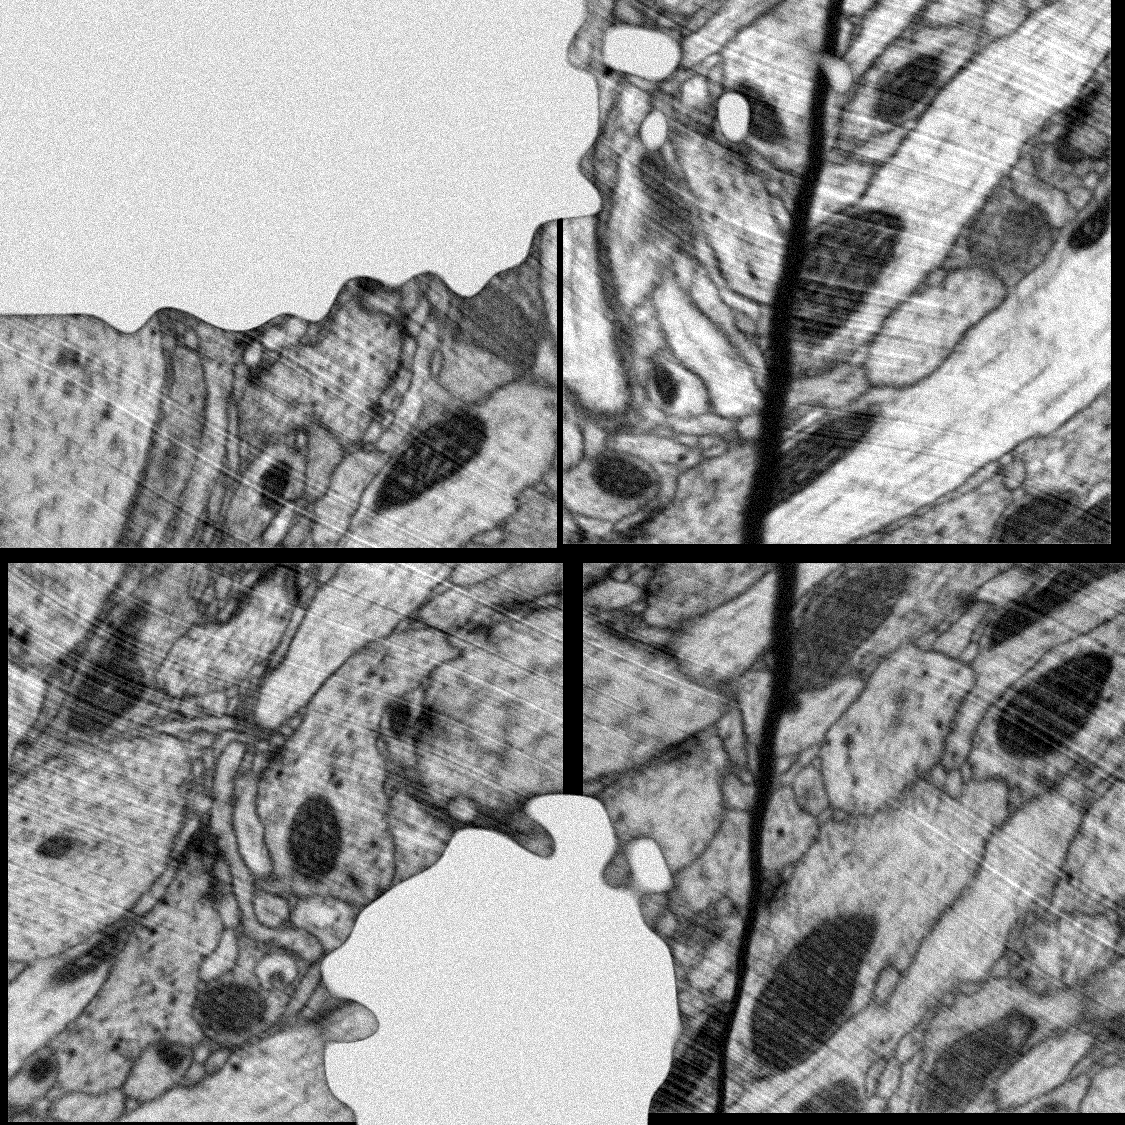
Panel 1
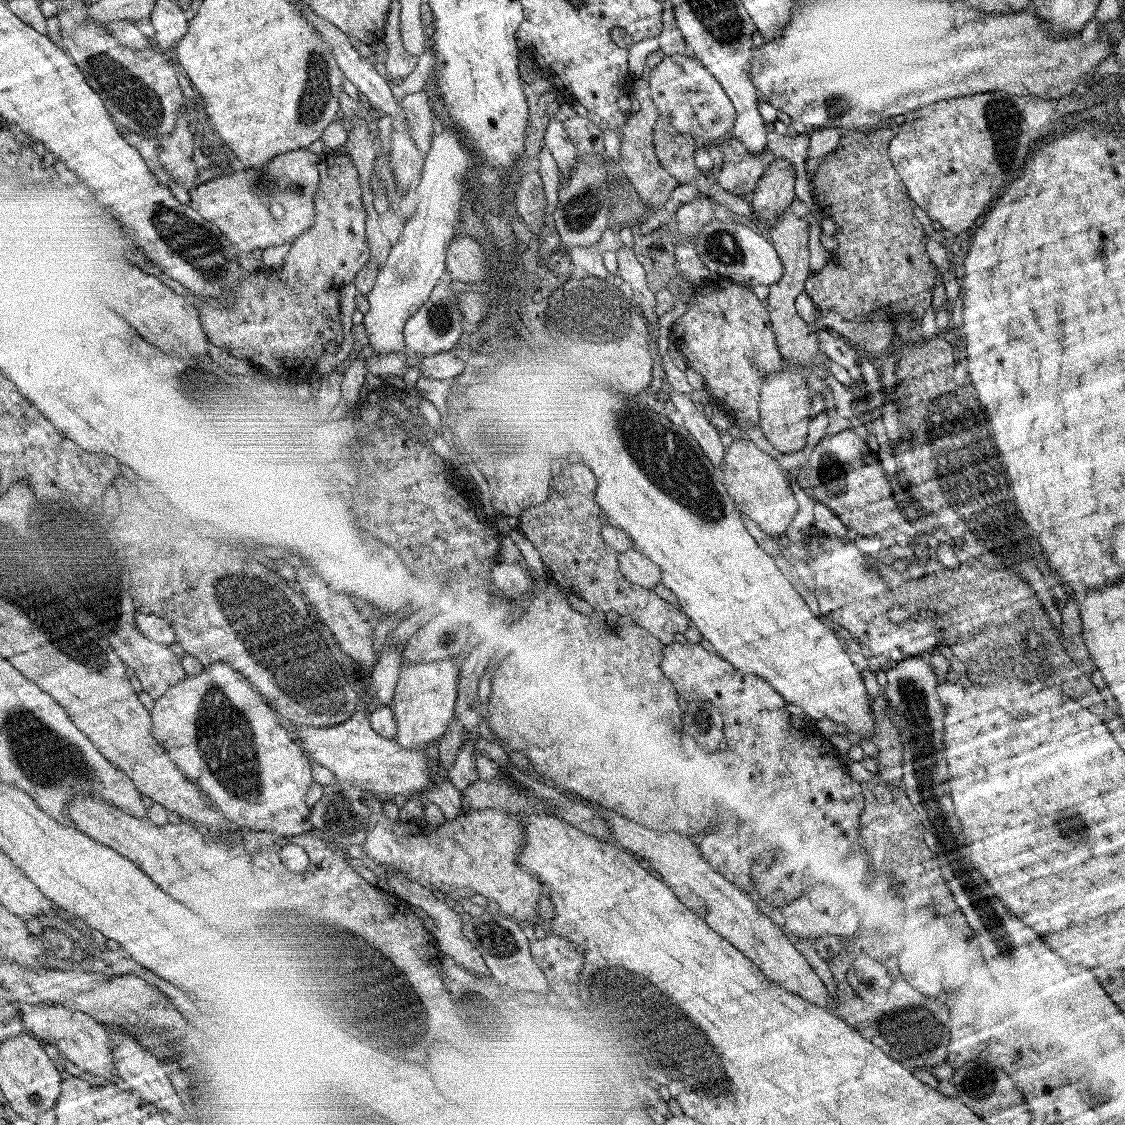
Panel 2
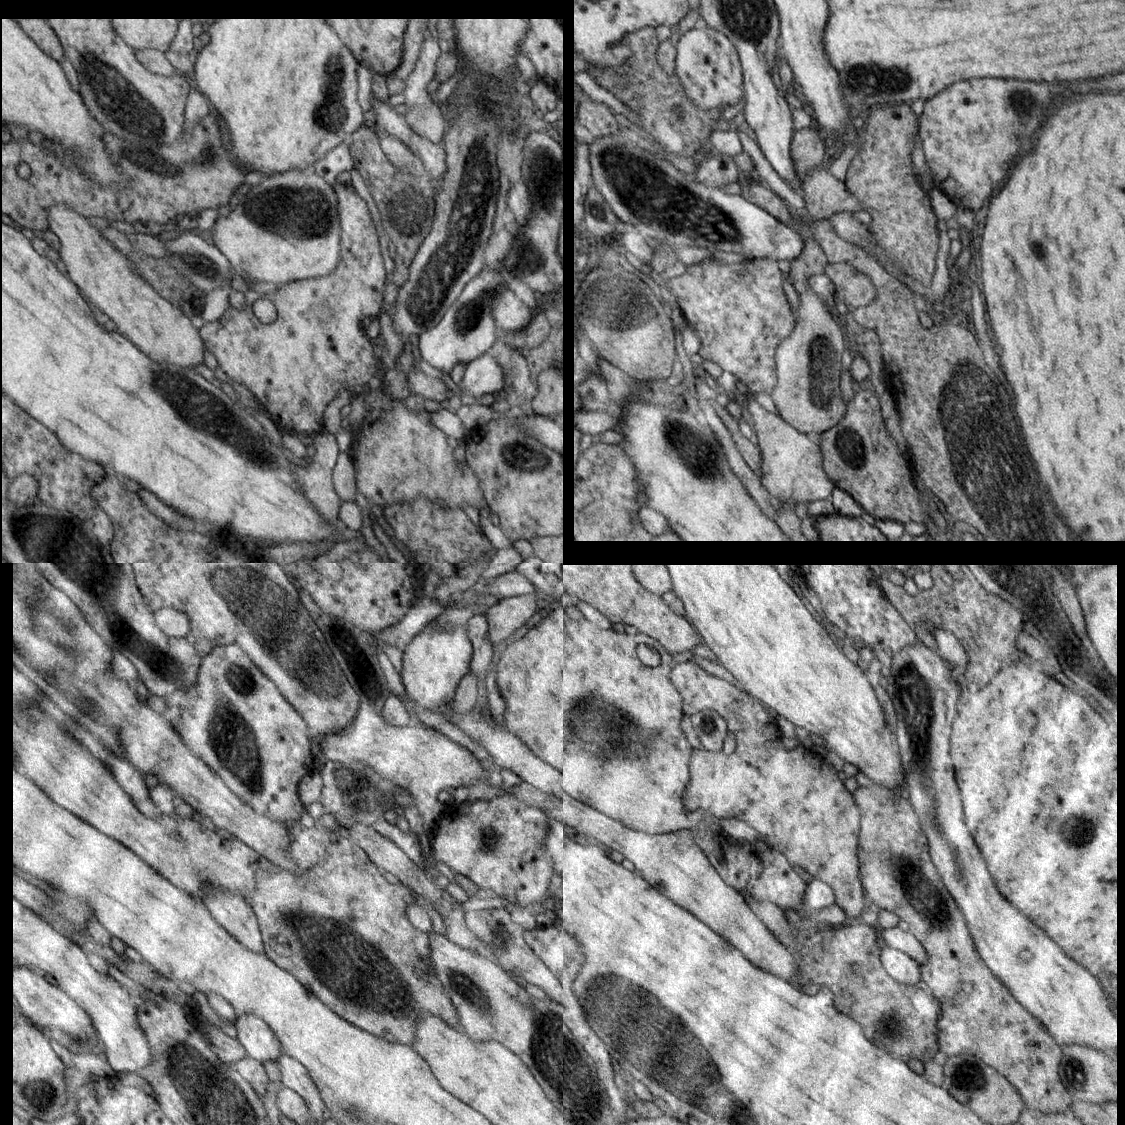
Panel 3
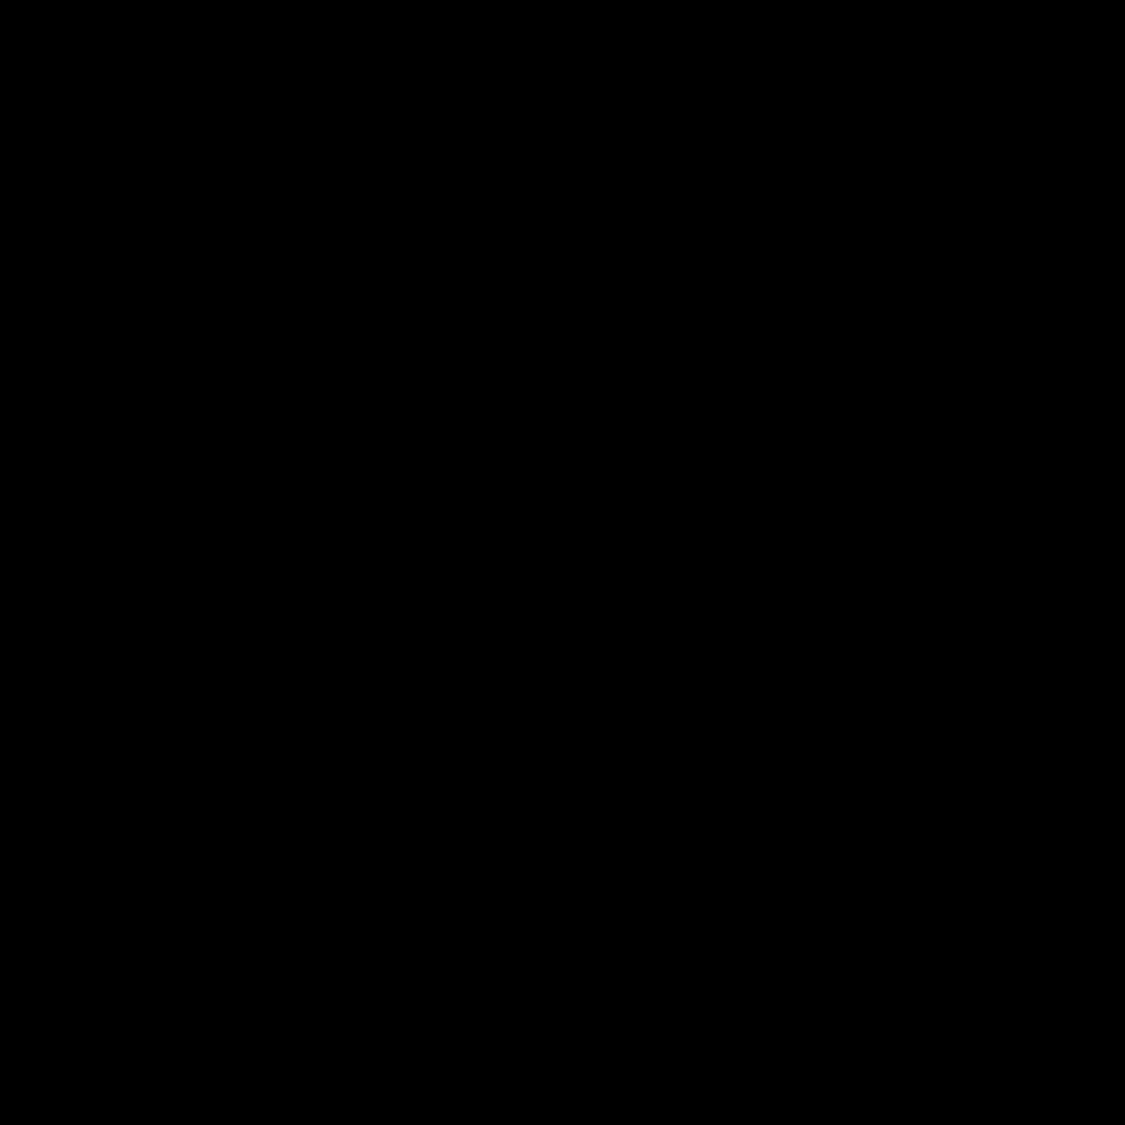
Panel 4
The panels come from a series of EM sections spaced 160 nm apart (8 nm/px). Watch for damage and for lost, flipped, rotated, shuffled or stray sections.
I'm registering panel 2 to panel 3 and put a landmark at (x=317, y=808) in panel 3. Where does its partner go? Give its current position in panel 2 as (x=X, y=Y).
(x=315, y=815)

